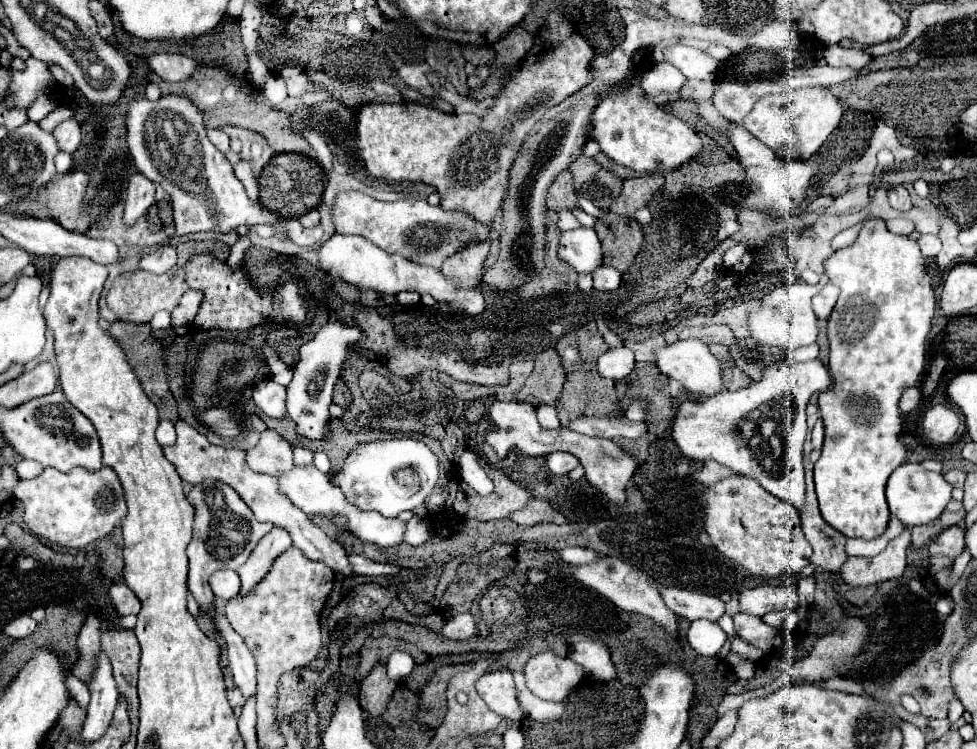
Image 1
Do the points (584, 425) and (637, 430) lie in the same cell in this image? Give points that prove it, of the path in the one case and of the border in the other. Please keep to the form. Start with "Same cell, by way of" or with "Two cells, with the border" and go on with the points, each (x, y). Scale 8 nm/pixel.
Same cell, by way of (610, 425)

